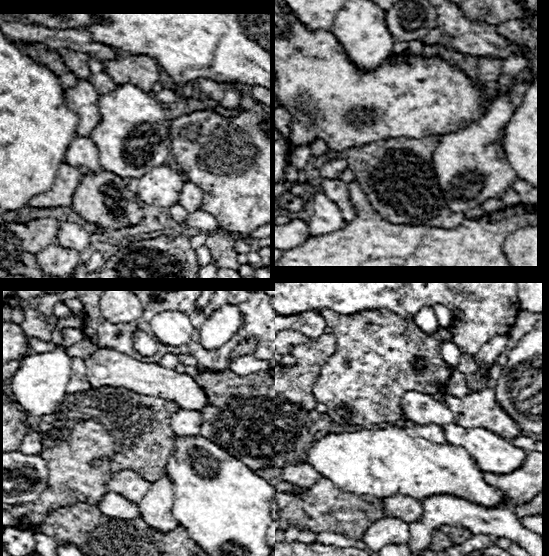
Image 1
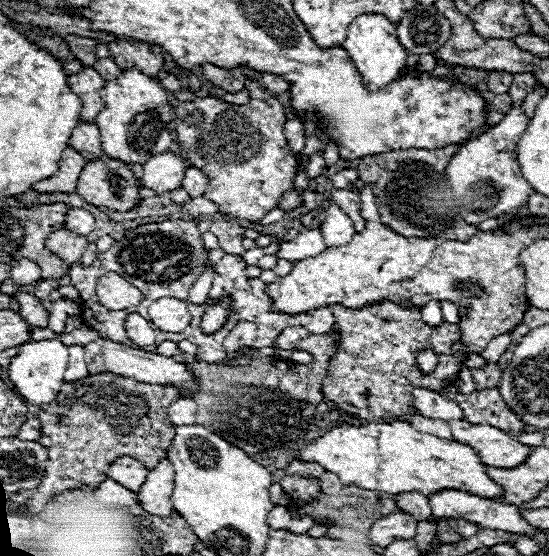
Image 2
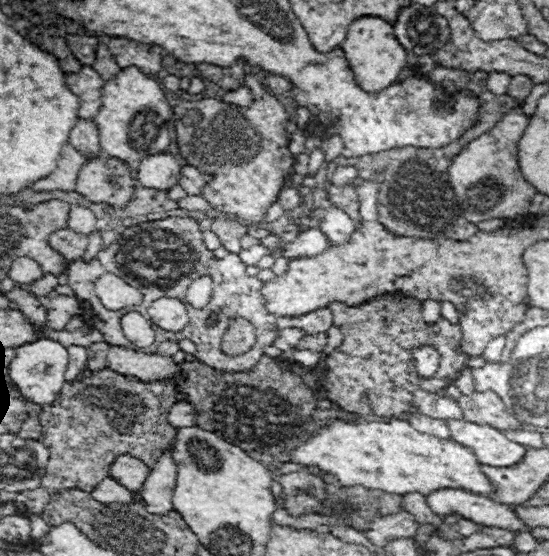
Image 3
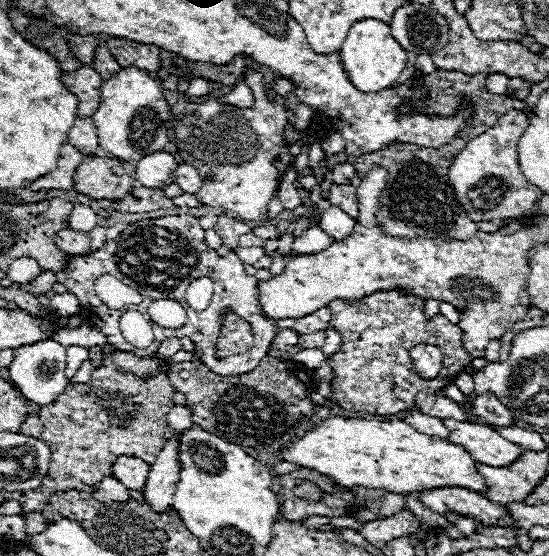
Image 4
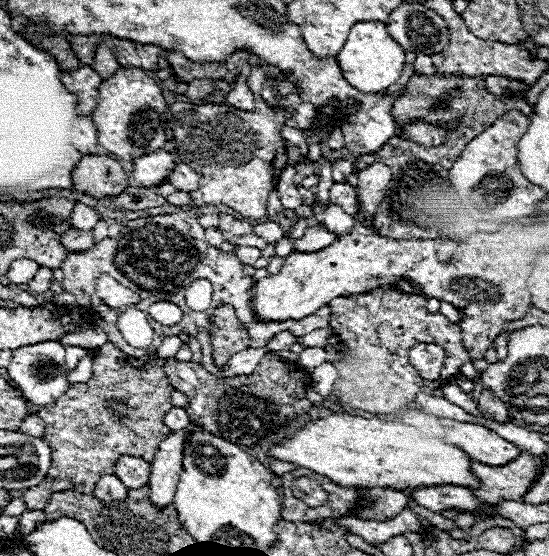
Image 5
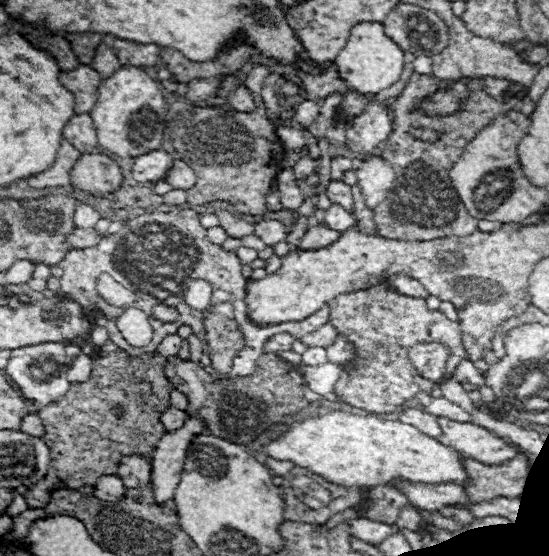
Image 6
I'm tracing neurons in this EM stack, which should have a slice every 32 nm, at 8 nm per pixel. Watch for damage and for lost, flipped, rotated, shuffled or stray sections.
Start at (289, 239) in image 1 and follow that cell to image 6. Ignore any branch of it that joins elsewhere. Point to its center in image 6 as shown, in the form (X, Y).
(318, 237)

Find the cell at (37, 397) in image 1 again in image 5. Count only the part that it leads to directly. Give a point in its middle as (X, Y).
(40, 370)

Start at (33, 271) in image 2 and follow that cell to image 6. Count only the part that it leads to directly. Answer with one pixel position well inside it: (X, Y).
(22, 272)

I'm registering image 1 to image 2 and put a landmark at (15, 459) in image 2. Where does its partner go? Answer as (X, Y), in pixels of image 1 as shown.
(17, 471)

